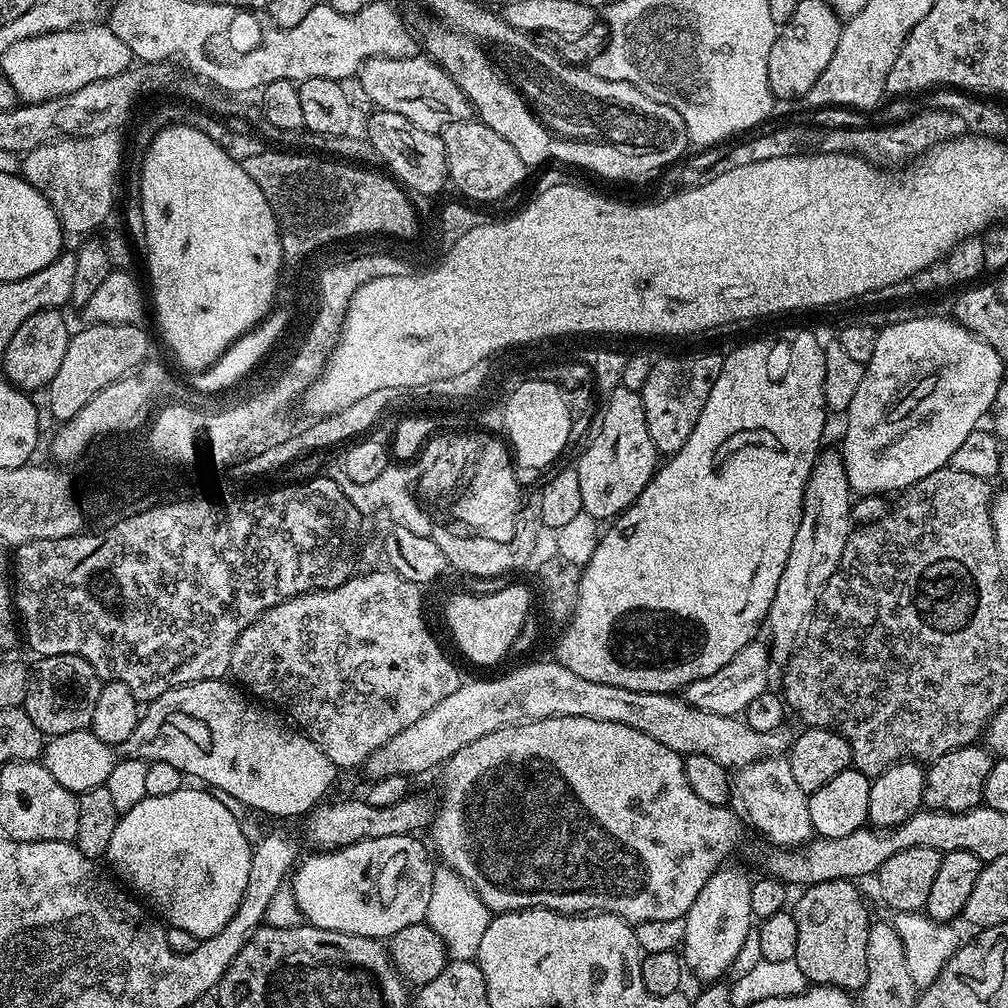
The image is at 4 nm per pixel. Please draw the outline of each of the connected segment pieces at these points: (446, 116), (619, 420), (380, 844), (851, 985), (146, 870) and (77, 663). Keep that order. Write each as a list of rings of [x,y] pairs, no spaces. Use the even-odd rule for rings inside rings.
[[[371,56],[358,71],[360,88],[382,111],[402,114],[422,130],[439,133],[447,124],[462,122],[473,115],[472,106],[462,90],[431,56]]]
[[[619,386],[606,396],[606,402],[608,405],[600,416],[600,429],[597,430],[596,437],[585,446],[580,461],[575,461],[574,464],[582,489],[583,511],[601,522],[611,521],[626,511],[636,501],[638,494],[646,490],[658,467],[658,453],[650,438],[650,430],[646,430],[646,414],[639,391]]]
[[[416,836],[370,838],[344,848],[320,850],[312,854],[316,856],[304,856],[295,869],[296,880],[292,883],[301,917],[322,930],[377,938],[390,938],[398,930],[406,930],[406,926],[421,923],[427,917],[430,906],[434,864],[428,861],[429,849],[424,849],[418,841]]]
[[[831,880],[809,884],[803,889],[794,907],[798,922],[796,961],[806,974],[809,985],[825,984],[842,988],[849,994],[859,993],[866,986],[866,938],[868,937],[868,908],[851,880]]]
[[[185,786],[174,790],[174,794],[159,798],[144,796],[138,806],[123,813],[118,826],[114,826],[114,835],[110,837],[106,860],[116,867],[115,875],[125,885],[132,884],[131,891],[151,905],[171,927],[186,930],[201,941],[223,930],[226,922],[230,922],[240,909],[242,894],[250,878],[253,845],[248,844],[235,814],[219,795],[200,786],[192,787],[196,788]]]
[[[45,656],[35,661],[29,671],[30,686],[24,699],[24,713],[38,726],[45,737],[70,734],[74,730],[85,730],[94,718],[94,702],[98,702],[100,676],[80,656]]]

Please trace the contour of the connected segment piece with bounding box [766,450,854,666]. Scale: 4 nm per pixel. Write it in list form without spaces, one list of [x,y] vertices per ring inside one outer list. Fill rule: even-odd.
[[[821,451],[816,457],[810,478],[804,491],[804,509],[798,522],[798,534],[794,534],[794,543],[786,557],[786,567],[782,578],[778,578],[778,590],[774,590],[774,602],[770,602],[766,632],[770,645],[770,660],[773,665],[787,664],[792,653],[796,651],[802,633],[812,611],[816,609],[816,599],[822,594],[830,574],[846,550],[849,534],[854,531],[854,493],[846,478],[846,466],[839,451]]]

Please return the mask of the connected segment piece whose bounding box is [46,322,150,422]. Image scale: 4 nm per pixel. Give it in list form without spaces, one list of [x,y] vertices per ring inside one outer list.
[[[94,324],[83,325],[71,333],[66,346],[66,354],[62,357],[62,366],[58,366],[58,374],[48,384],[48,412],[56,422],[72,420],[98,390],[110,386],[118,378],[122,378],[132,368],[138,367],[149,359],[148,336],[140,324]]]

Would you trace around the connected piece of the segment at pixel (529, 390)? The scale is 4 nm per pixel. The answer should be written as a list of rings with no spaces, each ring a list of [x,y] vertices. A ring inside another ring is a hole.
[[[537,378],[518,385],[512,395],[512,404],[506,405],[506,430],[512,435],[507,443],[515,463],[521,469],[544,468],[554,463],[573,439],[572,424],[572,414],[563,401],[563,390],[555,380]]]

